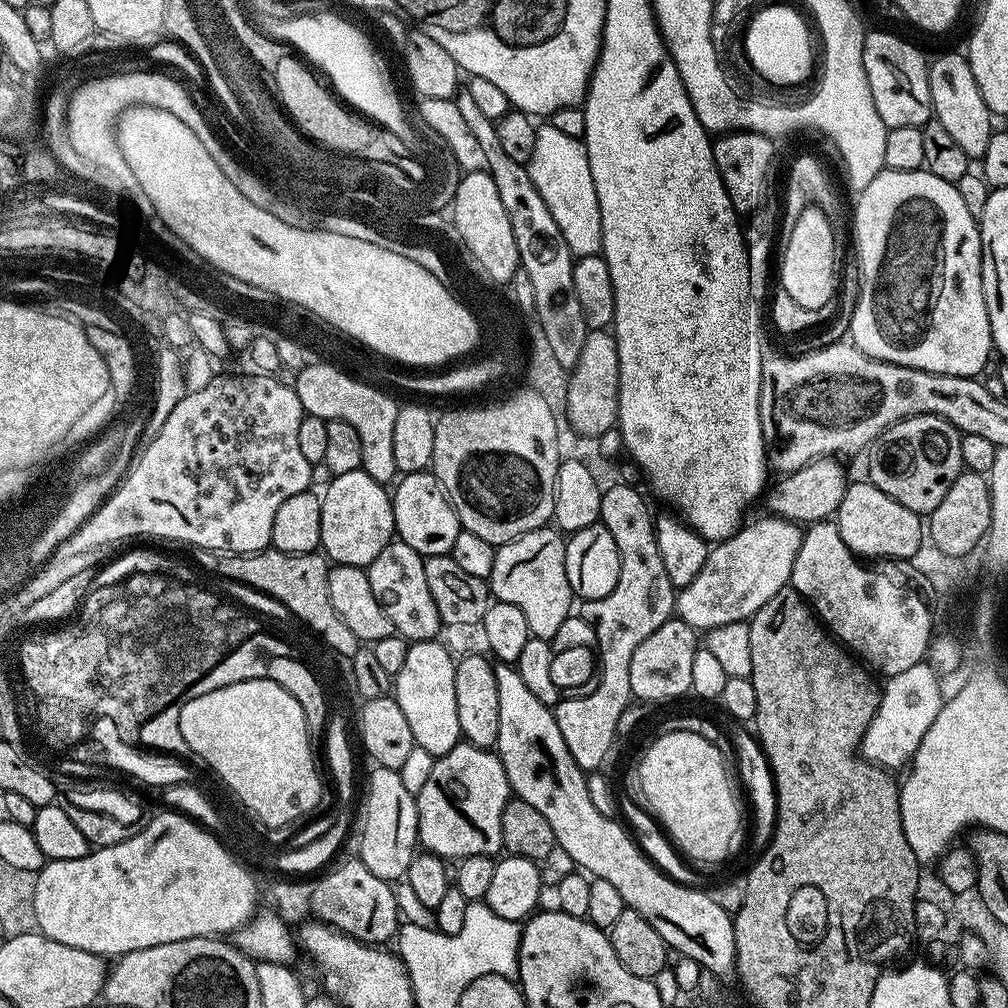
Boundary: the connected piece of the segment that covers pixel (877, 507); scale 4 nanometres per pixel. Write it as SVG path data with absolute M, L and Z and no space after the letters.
M871 482L863 483L849 483L836 511L834 523L842 534L842 542L846 542L846 546L857 558L873 556L876 560L911 561L926 534L921 513L906 510L902 502L890 498L890 494L878 490L878 486Z

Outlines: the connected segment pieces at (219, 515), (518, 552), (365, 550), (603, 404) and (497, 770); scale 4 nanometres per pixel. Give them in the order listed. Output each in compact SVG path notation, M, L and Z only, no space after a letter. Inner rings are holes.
M218 374L202 390L185 391L184 397L170 410L170 418L158 430L156 436L147 441L146 447L139 453L138 459L128 469L128 474L112 495L105 500L104 505L56 552L55 559L72 560L75 556L84 556L91 548L104 548L107 544L116 544L119 540L132 540L135 536L153 536L156 540L177 540L180 544L188 544L192 548L207 548L217 554L243 554L246 552L261 552L272 543L274 530L274 514L278 514L278 506L286 502L286 498L294 498L294 494L309 491L312 480L312 464L300 445L300 423L306 420L302 402L298 398L295 387L291 383L283 384L272 374L252 374L254 376L224 376Z
M545 526L496 548L490 577L491 595L496 600L510 602L510 606L518 606L526 618L529 633L538 640L550 642L558 634L558 626L573 611L572 587L566 578L565 543L565 537L555 527Z
M351 472L341 476L332 476L329 479L328 489L322 492L320 505L322 506L322 534L320 535L320 548L323 555L333 565L349 564L355 568L367 569L369 564L382 554L386 545L392 543L396 530L394 514L392 513L392 497L389 489L378 483L370 474L365 472Z
M592 330L587 333L581 357L567 377L566 420L579 437L597 438L617 427L618 390L620 367L615 335L608 330Z
M467 742L453 746L444 756L435 757L426 784L416 797L418 810L418 844L423 851L433 852L445 862L459 862L471 856L495 857L502 848L502 816L510 799L506 770L495 751Z

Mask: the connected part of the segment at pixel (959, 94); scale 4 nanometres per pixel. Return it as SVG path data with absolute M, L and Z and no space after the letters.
M963 51L942 53L929 63L928 81L934 119L946 126L954 142L958 142L970 158L983 158L994 131L994 114L986 106L978 82L974 82L974 70L970 70L967 55Z

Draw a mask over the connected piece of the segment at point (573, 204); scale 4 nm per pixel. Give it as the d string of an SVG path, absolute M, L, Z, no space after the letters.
M549 122L543 126L536 130L534 179L538 193L565 236L573 257L597 255L602 249L602 218L594 178L590 174L588 152L579 139L556 130Z

